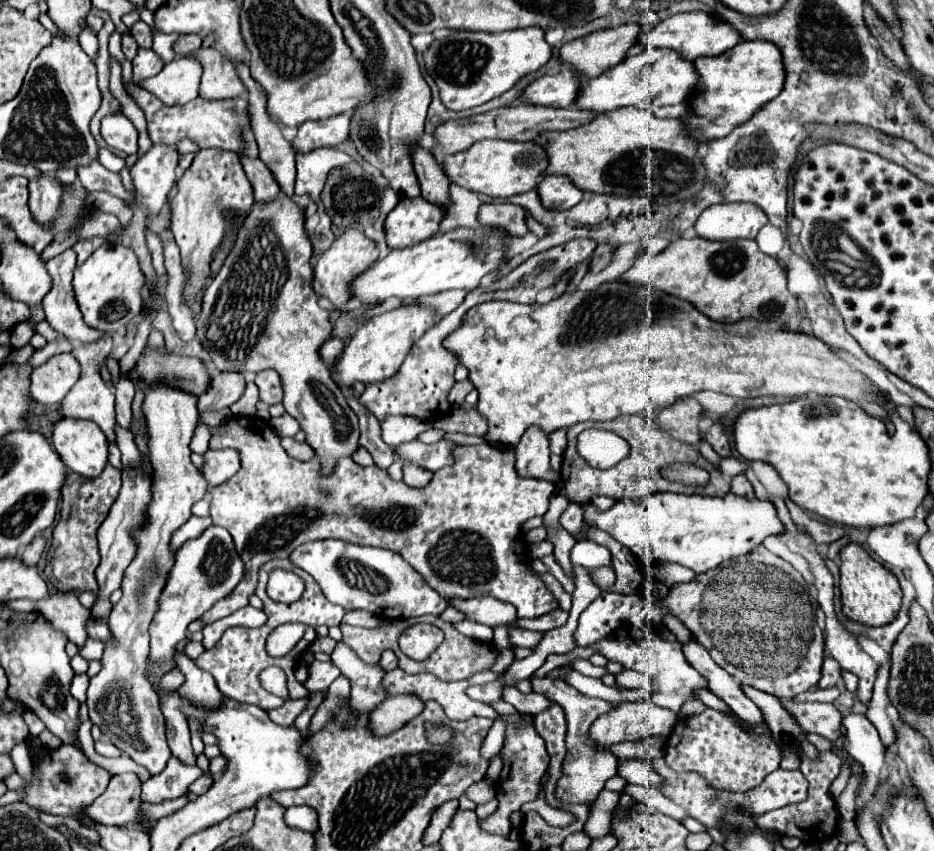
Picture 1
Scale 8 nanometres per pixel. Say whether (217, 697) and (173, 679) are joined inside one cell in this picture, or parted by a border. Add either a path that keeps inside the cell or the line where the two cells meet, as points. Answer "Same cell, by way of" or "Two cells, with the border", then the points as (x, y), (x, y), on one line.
Two cells, with the border (176, 668), (179, 669), (185, 676), (185, 682), (180, 688), (178, 688), (178, 691)

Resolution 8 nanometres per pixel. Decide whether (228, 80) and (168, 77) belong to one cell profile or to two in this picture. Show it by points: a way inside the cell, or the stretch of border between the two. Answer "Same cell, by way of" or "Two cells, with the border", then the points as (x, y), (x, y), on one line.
Two cells, with the border (188, 56), (196, 58), (201, 63), (202, 66), (202, 76), (200, 79), (198, 97)

